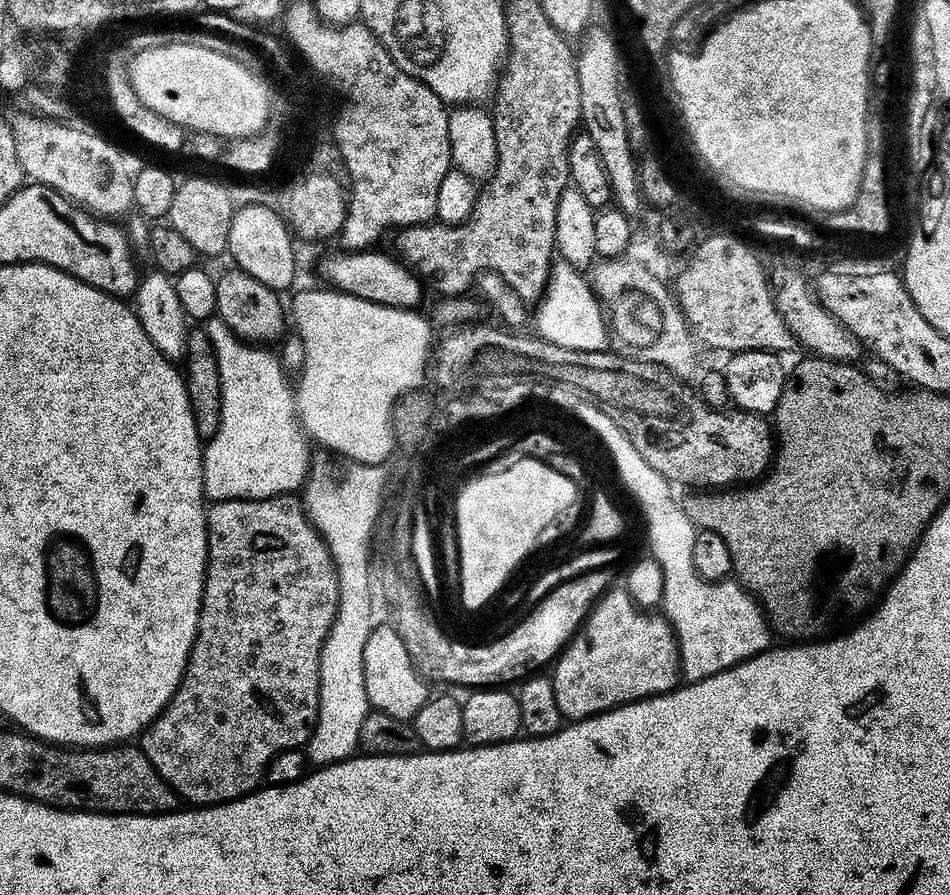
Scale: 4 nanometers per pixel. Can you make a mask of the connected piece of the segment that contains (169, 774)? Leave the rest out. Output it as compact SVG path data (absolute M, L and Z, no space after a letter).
M285 494L282 496L270 496L265 500L217 500L207 509L208 514L208 565L206 566L206 574L204 575L204 589L202 590L202 606L200 607L200 617L196 623L196 637L192 643L192 653L188 659L188 665L184 671L182 682L178 686L178 690L170 698L170 702L160 712L160 716L155 722L148 725L138 737L138 746L146 754L146 758L150 758L150 762L154 766L154 770L158 770L158 774L162 774L162 778L176 791L177 797L181 801L189 800L187 803L192 806L207 806L209 804L224 804L228 800L236 800L240 796L247 796L248 793L256 791L261 787L262 781L265 779L268 764L274 759L279 752L285 752L291 748L303 749L307 745L315 730L316 719L318 718L318 710L320 709L320 655L322 654L322 646L326 642L326 638L330 634L332 624L336 620L336 611L338 610L338 574L334 566L334 558L330 554L330 550L326 546L326 542L320 536L320 531L308 520L308 514L304 510L301 497L296 494Z

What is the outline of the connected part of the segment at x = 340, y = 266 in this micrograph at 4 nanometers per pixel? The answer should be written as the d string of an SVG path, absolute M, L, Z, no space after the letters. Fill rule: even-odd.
M344 250L341 256L328 260L321 266L320 272L326 279L332 280L331 287L350 296L363 300L373 300L375 304L385 304L391 308L415 309L420 300L422 281L407 264L395 255L387 256L380 250ZM396 272L408 284L396 284Z

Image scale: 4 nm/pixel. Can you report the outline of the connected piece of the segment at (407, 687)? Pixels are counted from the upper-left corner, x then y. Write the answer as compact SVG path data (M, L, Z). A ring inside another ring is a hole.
M387 622L377 623L373 627L370 638L366 638L366 650L362 650L364 663L364 681L366 682L366 698L375 711L394 714L394 718L411 721L418 710L430 698L429 685L425 677L416 671L416 663L406 650L398 630L394 630Z

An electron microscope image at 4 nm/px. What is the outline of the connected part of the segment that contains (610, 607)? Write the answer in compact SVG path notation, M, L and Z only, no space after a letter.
M609 590L596 601L595 608L588 614L579 632L568 642L568 647L560 653L551 673L554 698L558 698L558 710L569 721L584 720L587 716L597 716L599 712L609 712L619 704L633 704L648 696L660 696L670 692L681 683L680 651L676 645L676 635L663 615L638 607L628 597L627 591Z

